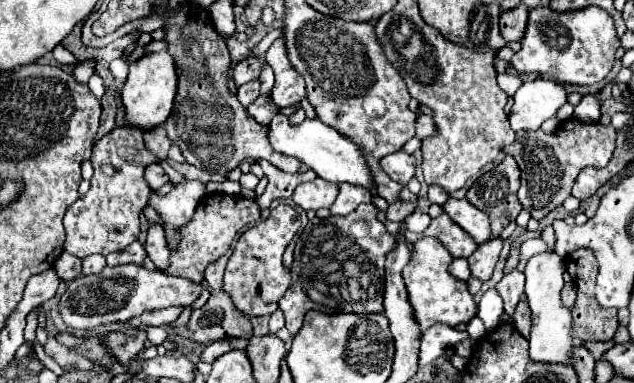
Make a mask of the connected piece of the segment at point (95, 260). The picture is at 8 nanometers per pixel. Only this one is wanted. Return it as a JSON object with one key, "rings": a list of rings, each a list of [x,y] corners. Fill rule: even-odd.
{"rings":[[[88,256],[82,260],[82,274],[96,274],[96,272],[102,272],[102,268],[106,266],[106,260],[102,256]]]}

